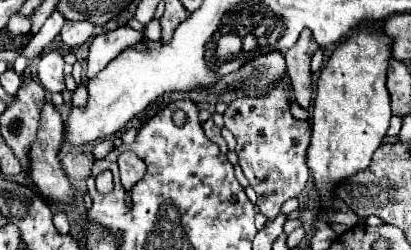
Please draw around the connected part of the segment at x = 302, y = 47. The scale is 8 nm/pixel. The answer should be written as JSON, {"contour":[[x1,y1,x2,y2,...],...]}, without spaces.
{"contour":[[304,29,300,33,300,39,296,41,294,47,290,47,284,57,288,65,288,77,294,89,296,103,302,109,310,109,312,103,312,93,314,93,314,83,312,83,312,71,310,71,310,57,318,49,318,43,312,39,312,33]]}

